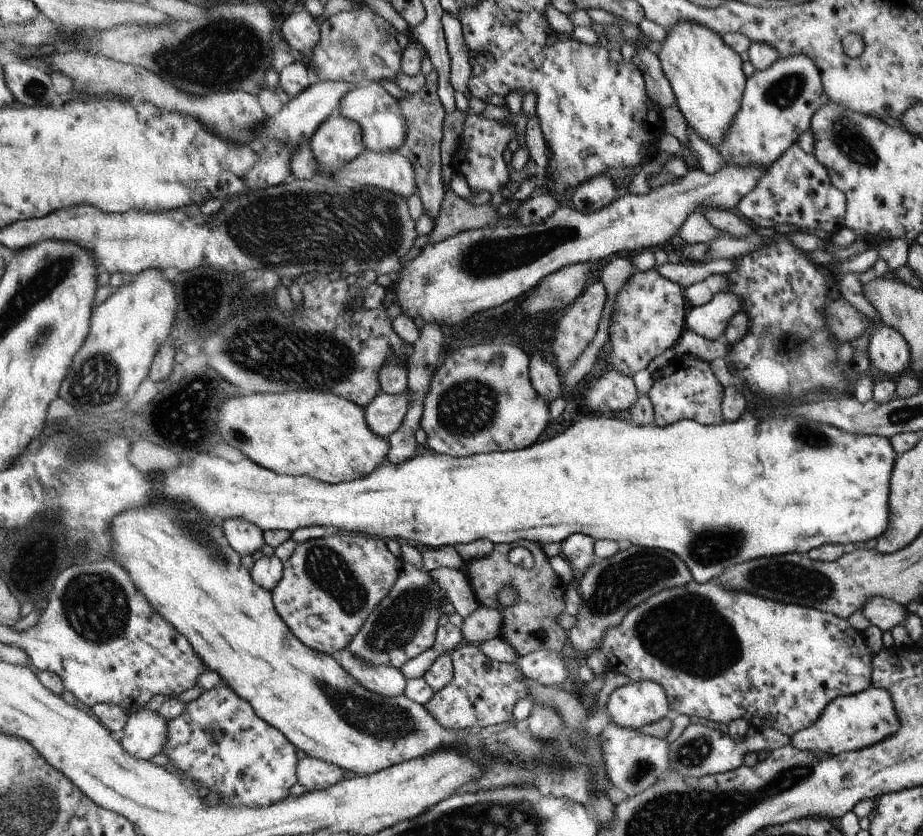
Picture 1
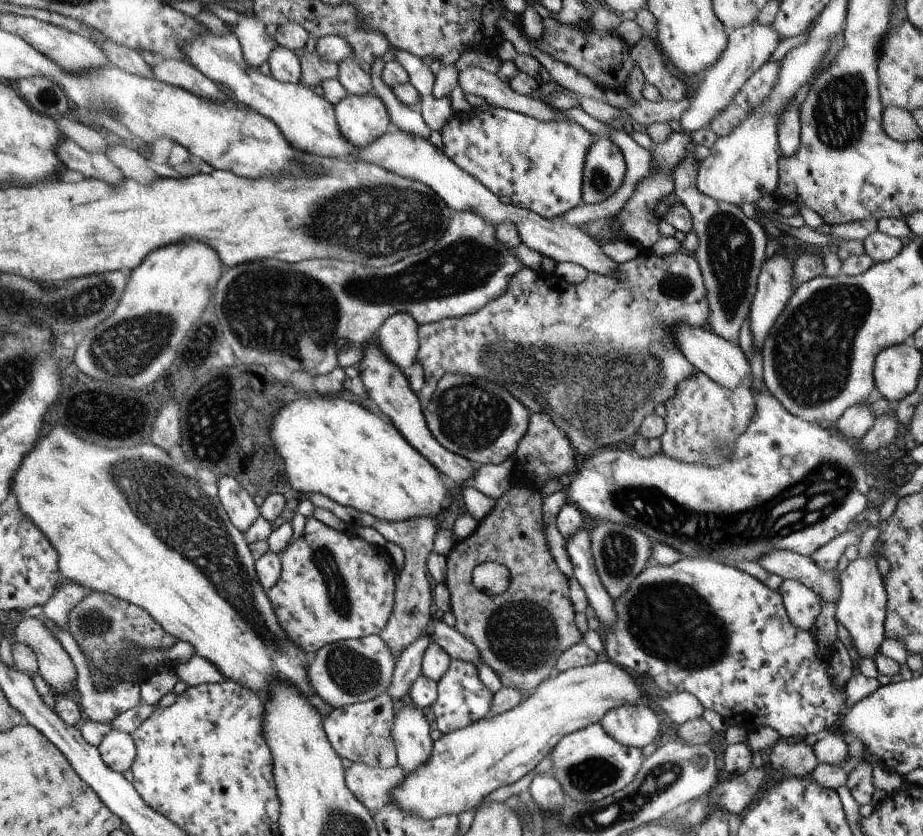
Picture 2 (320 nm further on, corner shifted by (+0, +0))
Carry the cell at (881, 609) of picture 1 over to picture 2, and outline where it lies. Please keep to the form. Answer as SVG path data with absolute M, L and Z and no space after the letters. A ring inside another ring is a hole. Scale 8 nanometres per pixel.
M772 549L759 556L757 561L767 573L802 582L829 603L836 604L839 598L841 587L838 572L823 571L811 557L788 549Z

